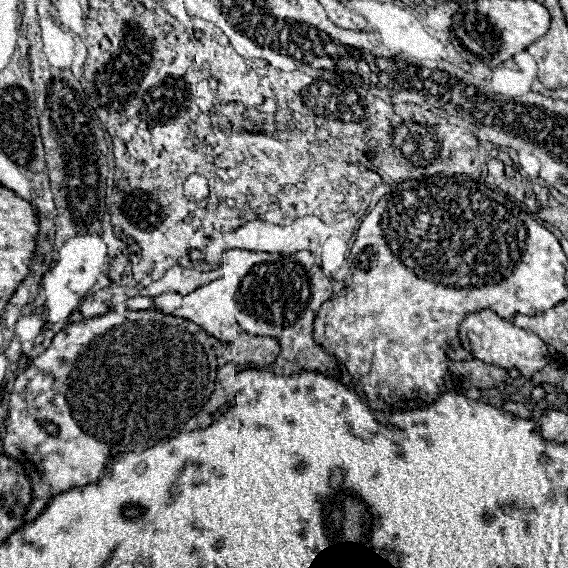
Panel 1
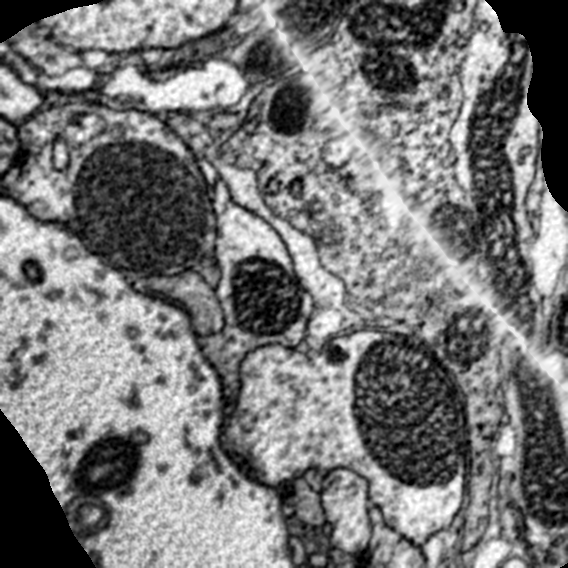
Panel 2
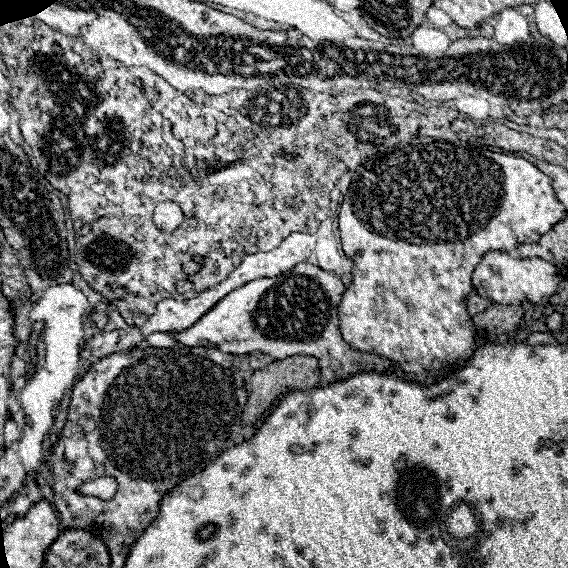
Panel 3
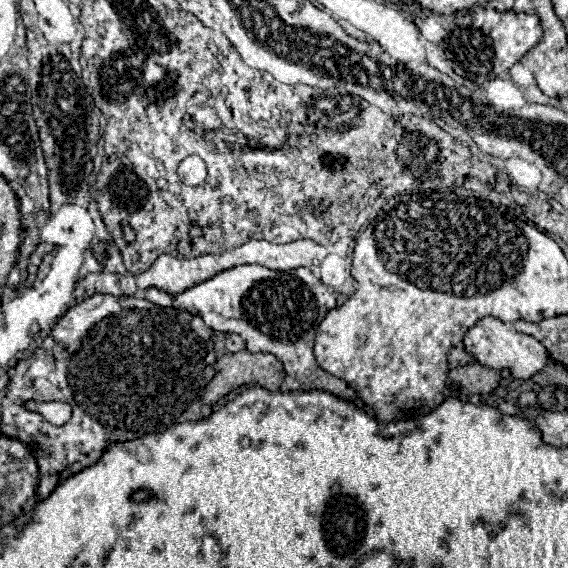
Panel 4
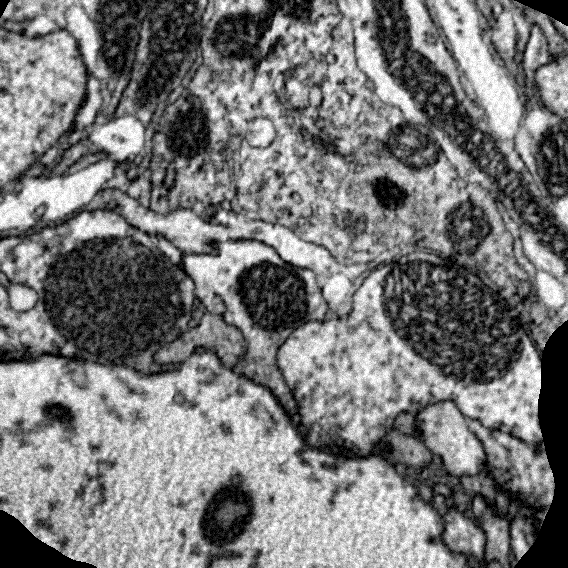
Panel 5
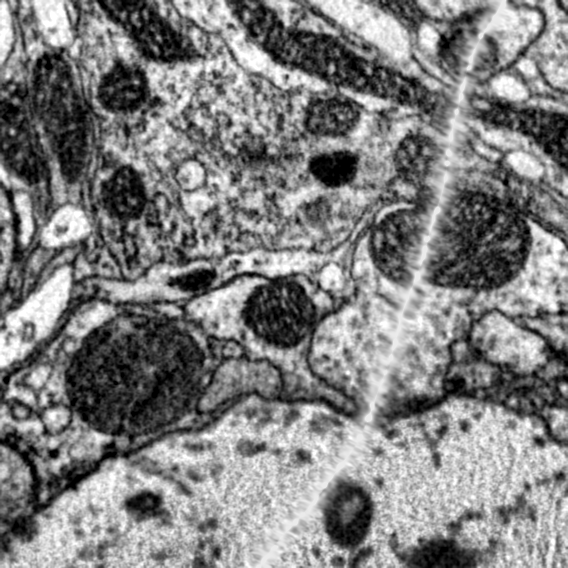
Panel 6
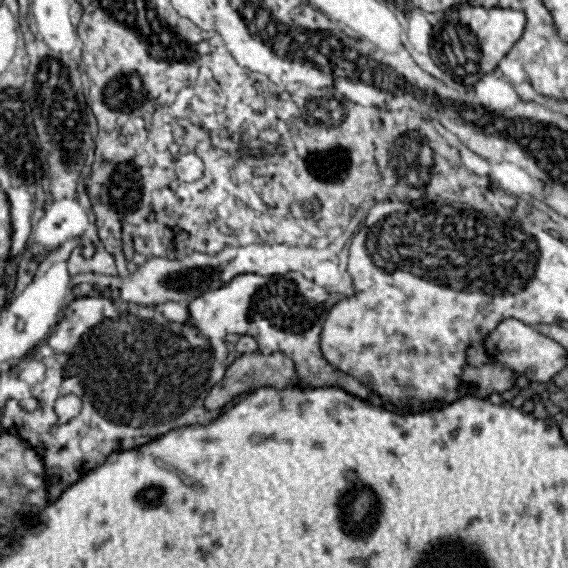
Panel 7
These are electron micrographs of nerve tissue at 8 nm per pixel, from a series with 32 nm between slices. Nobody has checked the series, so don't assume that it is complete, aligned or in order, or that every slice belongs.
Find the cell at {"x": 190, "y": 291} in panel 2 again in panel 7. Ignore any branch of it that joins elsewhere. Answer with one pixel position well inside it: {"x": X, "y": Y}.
{"x": 246, "y": 371}

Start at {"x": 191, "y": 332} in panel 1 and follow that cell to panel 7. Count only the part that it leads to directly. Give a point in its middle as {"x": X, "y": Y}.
{"x": 142, "y": 369}

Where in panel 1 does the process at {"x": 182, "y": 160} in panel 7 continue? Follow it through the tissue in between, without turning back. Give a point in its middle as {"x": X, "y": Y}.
{"x": 196, "y": 186}

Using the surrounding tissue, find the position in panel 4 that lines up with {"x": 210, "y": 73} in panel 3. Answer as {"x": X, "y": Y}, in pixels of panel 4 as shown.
{"x": 285, "y": 62}

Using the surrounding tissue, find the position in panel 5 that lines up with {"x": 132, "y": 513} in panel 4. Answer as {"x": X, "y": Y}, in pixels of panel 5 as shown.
{"x": 40, "y": 422}

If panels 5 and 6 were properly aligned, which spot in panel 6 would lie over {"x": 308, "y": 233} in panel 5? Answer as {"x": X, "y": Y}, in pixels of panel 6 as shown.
{"x": 280, "y": 241}

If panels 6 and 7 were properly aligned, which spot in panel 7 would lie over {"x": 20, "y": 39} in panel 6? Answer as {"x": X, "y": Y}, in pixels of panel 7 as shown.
{"x": 21, "y": 43}

